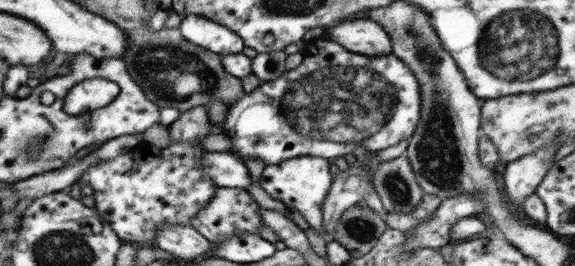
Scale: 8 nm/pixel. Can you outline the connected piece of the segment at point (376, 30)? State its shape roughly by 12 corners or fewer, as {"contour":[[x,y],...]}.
{"contour":[[369,18],[324,31],[348,51],[388,55],[386,30]]}

